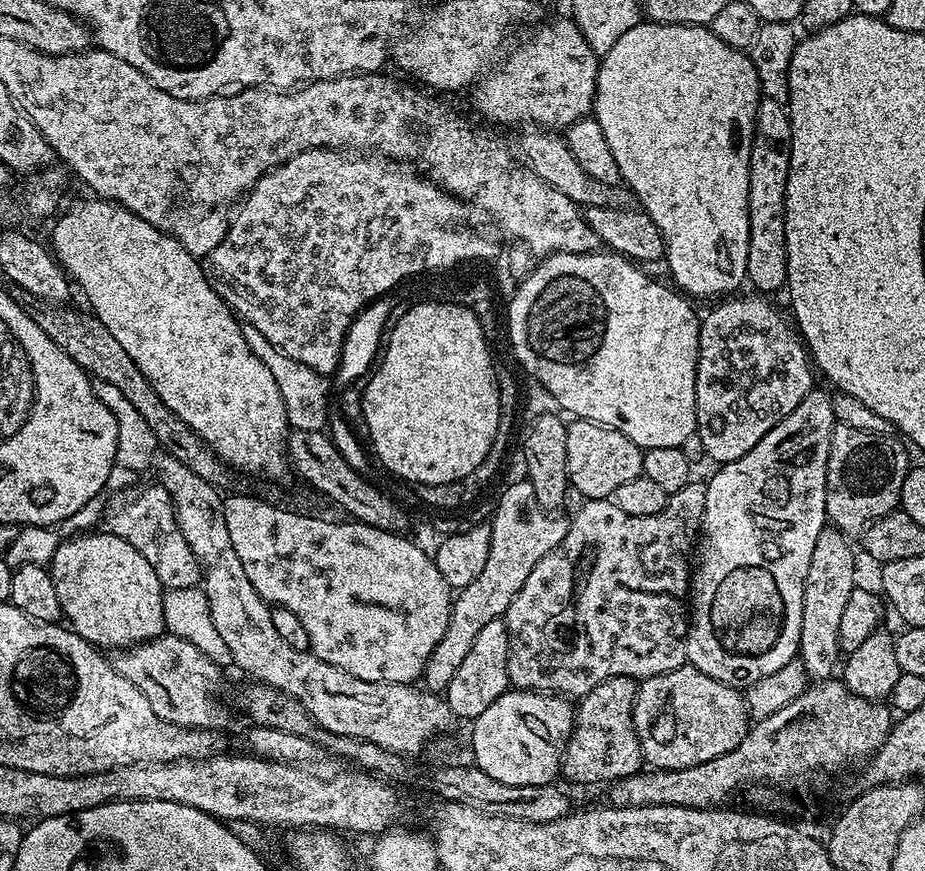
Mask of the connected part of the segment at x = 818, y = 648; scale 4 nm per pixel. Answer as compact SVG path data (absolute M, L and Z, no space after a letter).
M826 526L814 544L806 578L803 579L802 630L799 632L798 658L804 671L814 680L829 679L840 660L839 621L842 619L843 607L858 582L854 552L847 540L845 533Z

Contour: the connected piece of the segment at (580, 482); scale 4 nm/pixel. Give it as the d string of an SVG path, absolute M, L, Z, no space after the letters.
M573 419L568 424L568 433L566 434L566 466L568 467L568 483L573 489L576 488L581 492L581 497L589 500L607 500L611 497L614 490L618 490L618 486L622 486L625 482L630 482L630 478L638 478L642 475L644 467L642 466L642 458L644 453L641 448L634 442L630 442L630 438L626 438L626 434L622 434L613 428L607 428L605 424L595 424L592 420Z

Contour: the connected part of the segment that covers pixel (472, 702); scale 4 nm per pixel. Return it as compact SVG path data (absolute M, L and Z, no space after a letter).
M503 619L488 623L474 638L474 646L470 646L470 654L458 666L458 674L450 678L450 686L446 690L446 699L453 717L465 716L468 722L476 719L490 702L494 702L503 692L509 691L508 682L508 627Z

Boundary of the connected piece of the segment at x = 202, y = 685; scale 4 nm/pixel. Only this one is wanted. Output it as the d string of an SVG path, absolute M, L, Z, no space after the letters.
M167 634L156 636L144 644L117 651L111 661L126 682L134 682L146 694L146 702L150 702L150 710L158 718L183 728L224 730L227 726L228 708L220 701L221 665L188 640Z

